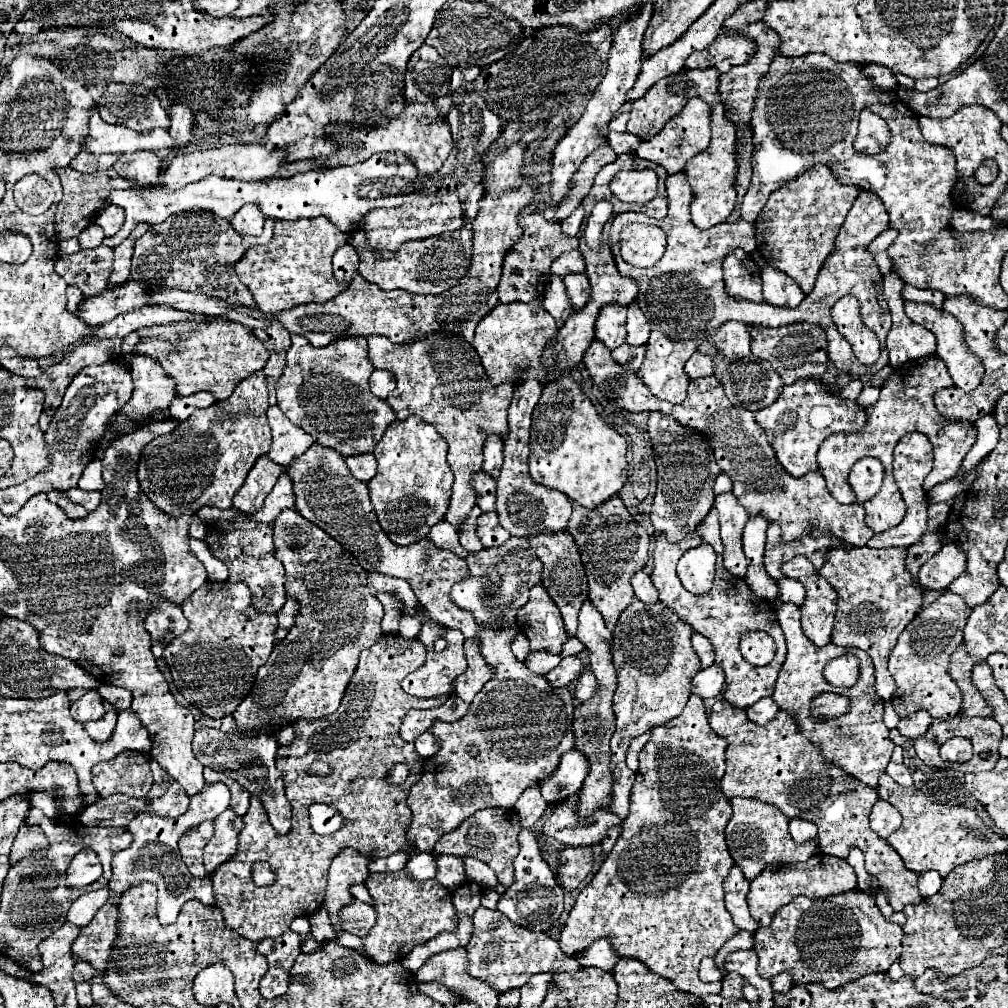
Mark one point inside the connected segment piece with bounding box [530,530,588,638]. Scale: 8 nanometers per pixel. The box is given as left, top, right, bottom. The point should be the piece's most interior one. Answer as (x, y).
(563, 575)

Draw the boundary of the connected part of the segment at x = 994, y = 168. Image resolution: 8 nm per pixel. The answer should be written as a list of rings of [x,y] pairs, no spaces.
[[[984,160],[982,166],[974,172],[974,178],[978,184],[990,184],[998,176],[998,164],[994,160]]]

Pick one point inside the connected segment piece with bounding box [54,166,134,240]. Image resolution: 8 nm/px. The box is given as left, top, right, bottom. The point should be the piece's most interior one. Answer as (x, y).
(85, 195)

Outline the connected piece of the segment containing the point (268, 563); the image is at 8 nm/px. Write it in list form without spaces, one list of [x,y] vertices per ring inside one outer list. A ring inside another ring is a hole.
[[[238,514],[234,520],[214,520],[206,524],[206,544],[214,558],[222,560],[228,570],[228,582],[244,582],[252,592],[252,608],[266,614],[278,614],[286,602],[286,574],[282,562],[274,556],[270,524],[254,522],[248,514]],[[222,530],[230,530],[224,532]]]

